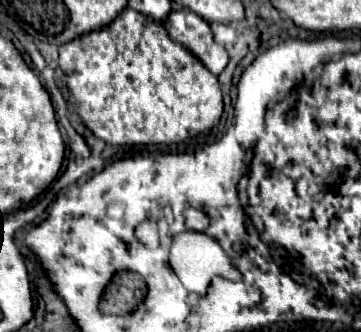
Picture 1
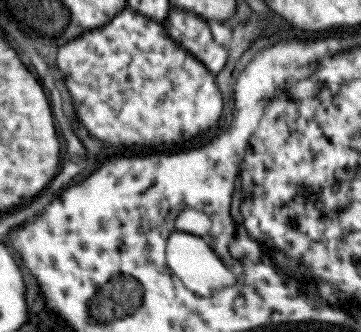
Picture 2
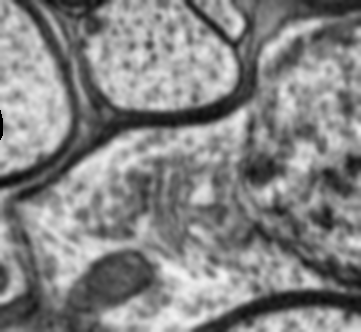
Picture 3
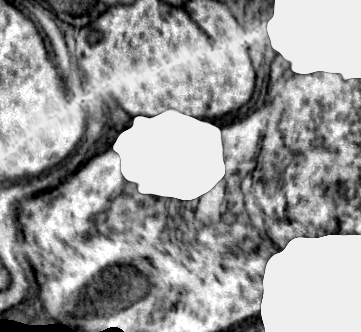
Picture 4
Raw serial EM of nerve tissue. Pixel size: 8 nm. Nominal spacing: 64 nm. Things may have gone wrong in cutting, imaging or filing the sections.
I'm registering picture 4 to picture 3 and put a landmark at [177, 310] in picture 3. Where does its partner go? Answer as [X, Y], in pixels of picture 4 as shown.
[185, 316]

